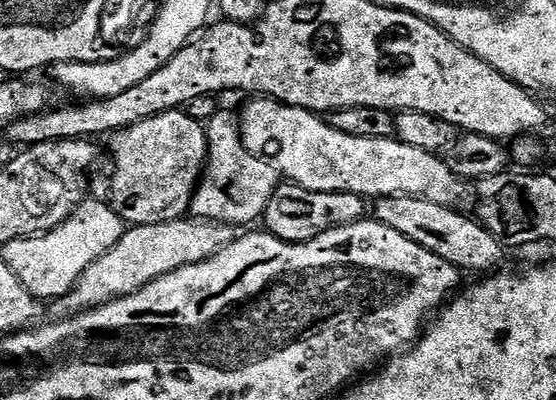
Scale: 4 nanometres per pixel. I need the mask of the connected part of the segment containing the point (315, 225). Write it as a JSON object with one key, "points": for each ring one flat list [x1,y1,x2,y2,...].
{"points":[[292,183,278,184,275,195,271,195,271,203,267,203,263,218,264,228,271,235,291,243,303,243,323,235,328,229,350,225,366,216,366,198,358,193,324,193,323,191,307,191,307,187,299,187]]}

